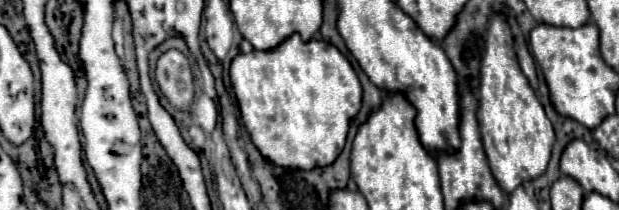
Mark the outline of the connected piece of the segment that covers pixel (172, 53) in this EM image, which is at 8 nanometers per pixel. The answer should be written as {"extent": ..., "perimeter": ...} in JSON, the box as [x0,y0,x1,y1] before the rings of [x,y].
{"extent":[155,50,193,110],"perimeter":[[[167,50],[157,60],[155,80],[171,106],[175,106],[177,110],[187,110],[191,106],[193,74],[189,60],[179,50]]]}

